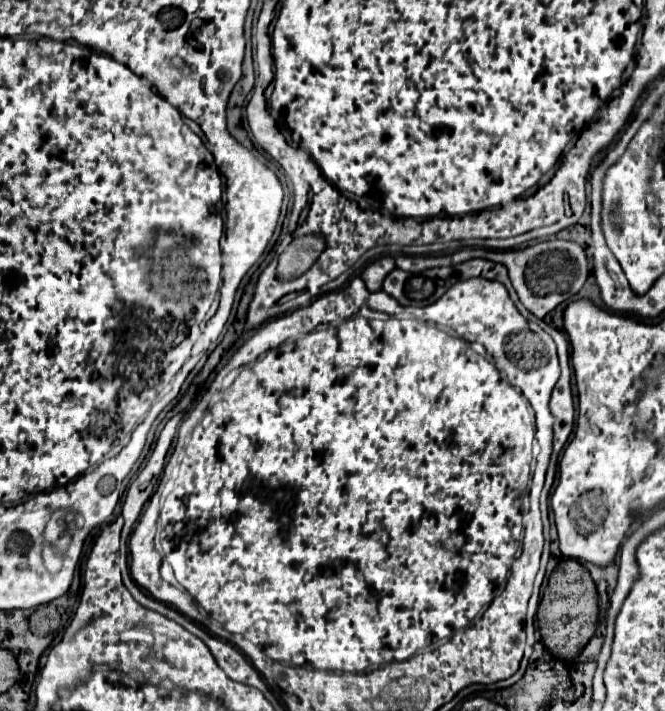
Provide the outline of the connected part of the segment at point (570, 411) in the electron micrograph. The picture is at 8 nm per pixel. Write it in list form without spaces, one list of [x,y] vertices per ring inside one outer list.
[[[559,350],[561,378],[551,396],[551,412],[555,416],[555,436],[553,436],[553,456],[559,456],[575,424],[575,406],[571,392],[571,364],[569,350]]]

